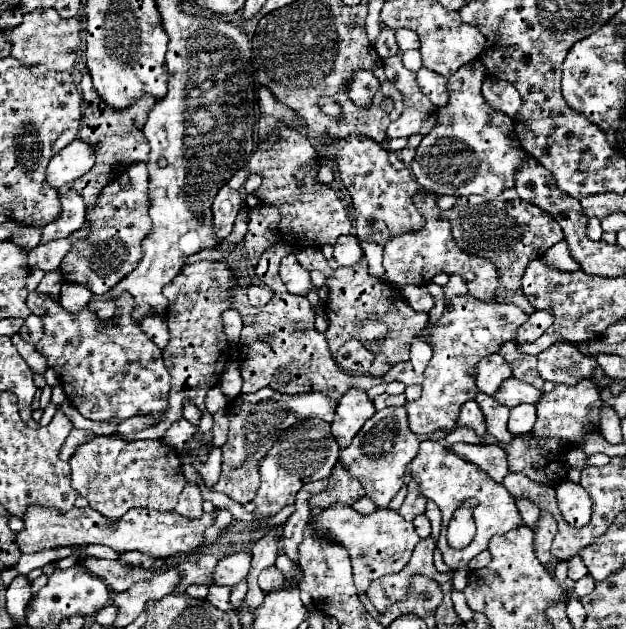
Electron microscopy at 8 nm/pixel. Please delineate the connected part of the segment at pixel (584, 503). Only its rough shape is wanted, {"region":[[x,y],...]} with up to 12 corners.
{"region":[[582,485],[556,487],[558,509],[570,525],[586,525],[592,501]]}

